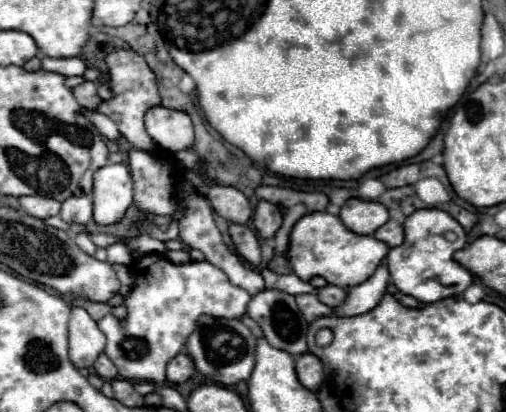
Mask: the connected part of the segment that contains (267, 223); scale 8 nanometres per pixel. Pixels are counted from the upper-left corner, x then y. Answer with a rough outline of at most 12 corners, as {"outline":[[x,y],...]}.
{"outline":[[260,201],[254,227],[262,239],[274,237],[282,225],[282,211],[274,203]]}

